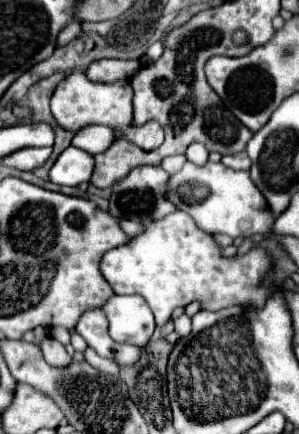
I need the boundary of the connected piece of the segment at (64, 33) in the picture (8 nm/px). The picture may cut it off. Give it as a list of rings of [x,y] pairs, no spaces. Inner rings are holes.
[[[72,21],[72,23],[68,23],[62,31],[60,31],[60,35],[58,35],[58,45],[66,45],[70,39],[74,39],[74,37],[78,37],[80,35],[80,27]]]

